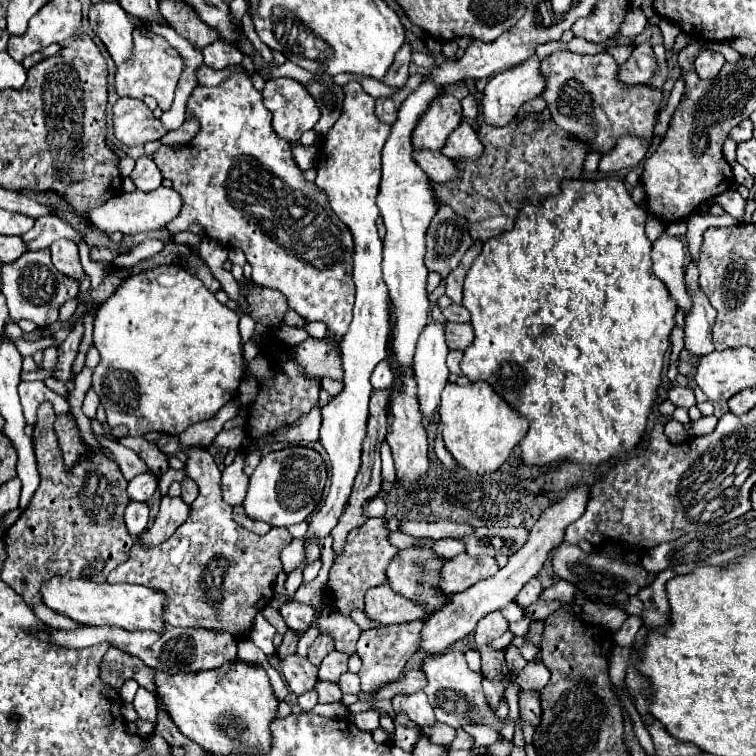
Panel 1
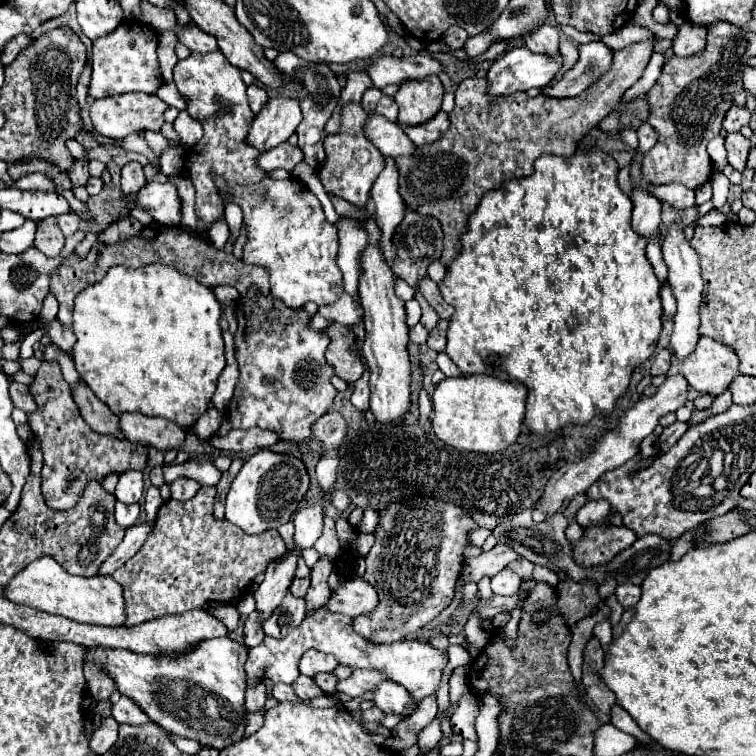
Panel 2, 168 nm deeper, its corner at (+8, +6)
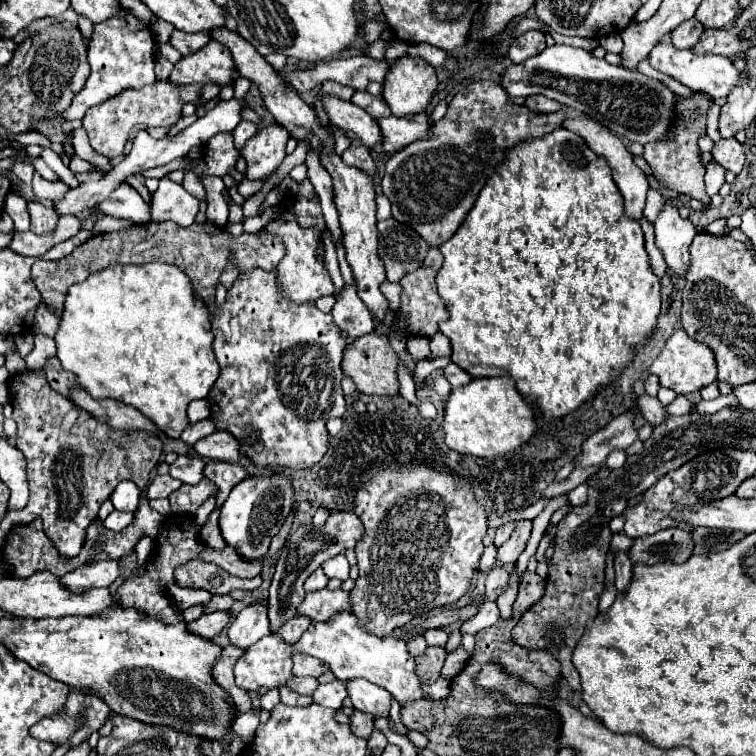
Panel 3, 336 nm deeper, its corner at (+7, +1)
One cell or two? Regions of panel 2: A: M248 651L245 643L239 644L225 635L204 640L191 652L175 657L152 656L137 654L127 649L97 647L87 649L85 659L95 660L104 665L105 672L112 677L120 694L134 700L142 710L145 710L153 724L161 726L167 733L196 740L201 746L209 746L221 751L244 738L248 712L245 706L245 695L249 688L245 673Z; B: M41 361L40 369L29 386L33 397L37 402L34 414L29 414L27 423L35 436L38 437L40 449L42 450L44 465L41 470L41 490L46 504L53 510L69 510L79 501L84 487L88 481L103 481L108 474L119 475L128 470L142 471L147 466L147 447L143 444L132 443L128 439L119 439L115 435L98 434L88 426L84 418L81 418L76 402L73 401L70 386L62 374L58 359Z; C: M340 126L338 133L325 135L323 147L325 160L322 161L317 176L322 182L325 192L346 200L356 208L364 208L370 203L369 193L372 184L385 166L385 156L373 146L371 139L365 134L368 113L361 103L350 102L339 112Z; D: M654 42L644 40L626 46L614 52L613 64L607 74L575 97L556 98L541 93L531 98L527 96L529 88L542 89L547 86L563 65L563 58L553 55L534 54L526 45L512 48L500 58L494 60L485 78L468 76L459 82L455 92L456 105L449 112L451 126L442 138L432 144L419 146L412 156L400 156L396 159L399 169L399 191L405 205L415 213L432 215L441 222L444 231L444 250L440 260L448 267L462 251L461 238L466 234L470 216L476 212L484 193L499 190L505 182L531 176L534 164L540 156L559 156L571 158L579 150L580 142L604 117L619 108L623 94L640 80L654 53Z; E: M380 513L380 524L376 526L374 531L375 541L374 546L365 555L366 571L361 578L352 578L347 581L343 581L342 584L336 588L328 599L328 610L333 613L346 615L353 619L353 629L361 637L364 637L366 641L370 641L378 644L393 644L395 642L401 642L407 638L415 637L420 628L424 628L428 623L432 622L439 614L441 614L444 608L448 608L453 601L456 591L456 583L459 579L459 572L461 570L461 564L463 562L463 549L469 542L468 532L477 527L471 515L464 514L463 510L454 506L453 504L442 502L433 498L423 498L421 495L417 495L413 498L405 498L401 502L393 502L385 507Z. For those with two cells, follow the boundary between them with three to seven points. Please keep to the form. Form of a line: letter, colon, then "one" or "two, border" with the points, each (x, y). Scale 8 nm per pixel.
A: one
B: one
C: one
D: two, border (485, 78), (486, 94), (489, 97), (498, 97), (515, 91), (524, 92)
E: two, border (362, 577), (371, 584), (379, 602), (371, 612), (361, 614), (353, 619)

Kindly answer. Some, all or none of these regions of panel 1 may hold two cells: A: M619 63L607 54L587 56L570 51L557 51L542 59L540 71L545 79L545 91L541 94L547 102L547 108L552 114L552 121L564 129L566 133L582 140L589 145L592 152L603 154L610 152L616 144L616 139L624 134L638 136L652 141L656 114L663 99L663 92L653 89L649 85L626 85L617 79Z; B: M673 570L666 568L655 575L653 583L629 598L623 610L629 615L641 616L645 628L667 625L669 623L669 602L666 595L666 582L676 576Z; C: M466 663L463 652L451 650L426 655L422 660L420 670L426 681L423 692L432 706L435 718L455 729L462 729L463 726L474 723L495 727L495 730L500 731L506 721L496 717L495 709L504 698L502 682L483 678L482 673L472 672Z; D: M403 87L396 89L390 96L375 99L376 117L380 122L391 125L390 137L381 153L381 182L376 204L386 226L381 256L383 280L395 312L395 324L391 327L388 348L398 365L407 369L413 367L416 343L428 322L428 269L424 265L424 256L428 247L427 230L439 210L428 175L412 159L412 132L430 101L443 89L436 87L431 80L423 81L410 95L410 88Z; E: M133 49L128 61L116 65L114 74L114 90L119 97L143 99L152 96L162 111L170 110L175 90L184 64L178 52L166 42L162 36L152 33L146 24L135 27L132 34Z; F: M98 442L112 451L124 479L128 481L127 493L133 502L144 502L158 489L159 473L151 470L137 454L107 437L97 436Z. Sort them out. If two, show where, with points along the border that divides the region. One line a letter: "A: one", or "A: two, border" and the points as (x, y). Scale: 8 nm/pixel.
A: one
B: one
C: two, border (483, 678), (481, 690), (484, 693), (486, 702), (494, 709)
D: two, border (409, 95), (402, 102), (395, 120), (390, 124)
E: one
F: two, border (157, 478), (152, 473), (144, 472), (138, 473), (128, 481)

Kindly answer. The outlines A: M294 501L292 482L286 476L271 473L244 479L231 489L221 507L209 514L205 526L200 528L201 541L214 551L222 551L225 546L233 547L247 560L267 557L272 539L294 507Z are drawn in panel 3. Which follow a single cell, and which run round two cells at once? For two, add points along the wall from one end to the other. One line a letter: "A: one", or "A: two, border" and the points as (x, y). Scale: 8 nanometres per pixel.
A: two, border (220, 508), (218, 511), (218, 528), (226, 545)

